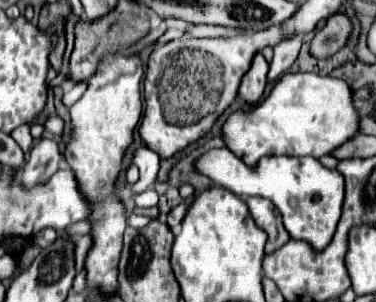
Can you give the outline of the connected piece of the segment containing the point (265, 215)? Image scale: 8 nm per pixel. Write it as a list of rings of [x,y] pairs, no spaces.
[[[248,197],[246,205],[250,209],[250,215],[254,217],[254,221],[258,223],[258,227],[262,227],[268,233],[268,243],[266,243],[266,253],[276,251],[278,247],[282,247],[286,241],[290,241],[290,233],[286,231],[284,223],[282,223],[282,215],[280,211],[262,197]]]

